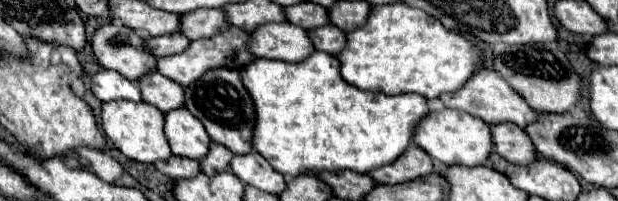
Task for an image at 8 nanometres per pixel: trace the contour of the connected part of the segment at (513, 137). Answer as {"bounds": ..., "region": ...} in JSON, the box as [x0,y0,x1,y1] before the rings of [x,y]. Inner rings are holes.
{"bounds":[489,122,535,166],"region":[[[503,122],[503,124],[491,124],[489,128],[491,128],[495,150],[501,156],[505,156],[505,160],[513,164],[523,164],[523,166],[533,162],[535,148],[519,126]]]}

